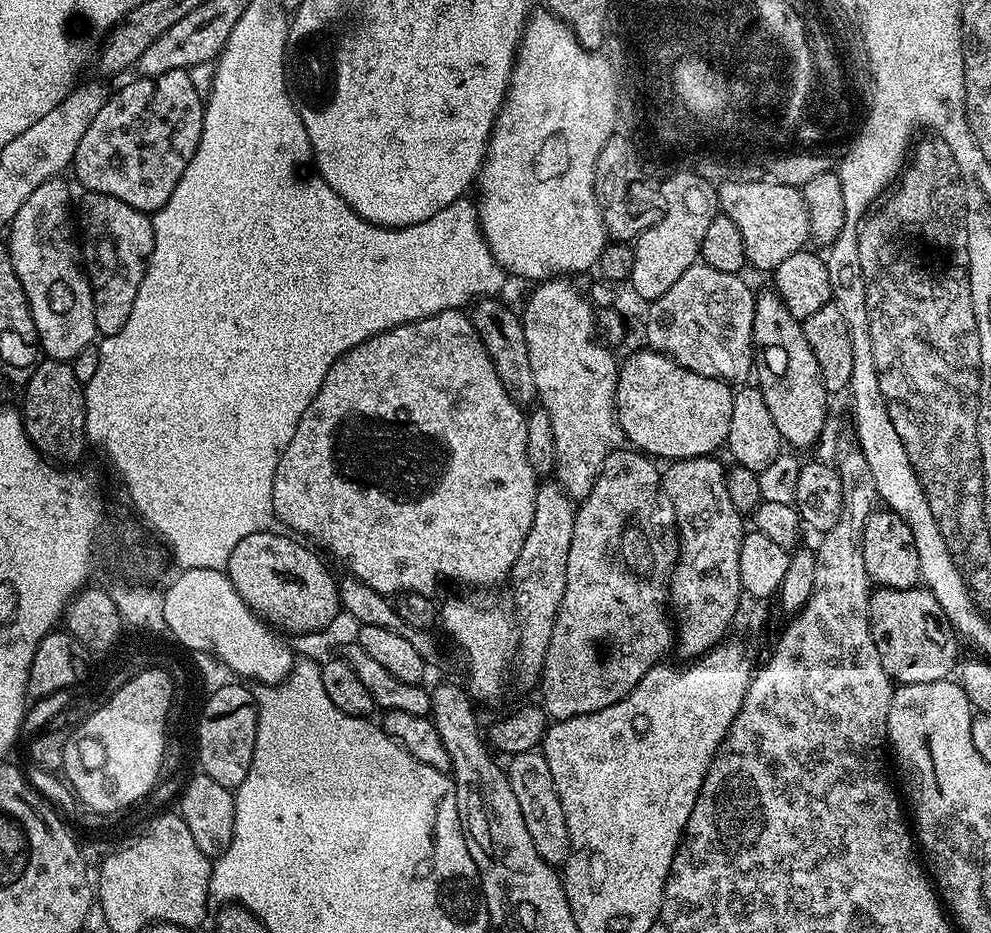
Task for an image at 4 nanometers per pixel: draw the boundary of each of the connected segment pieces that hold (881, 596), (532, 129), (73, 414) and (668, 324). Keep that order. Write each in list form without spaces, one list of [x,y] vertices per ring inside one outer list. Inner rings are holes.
[[[876,588],[868,597],[868,621],[878,658],[897,685],[938,682],[953,675],[958,637],[938,606],[938,598],[927,588]]]
[[[533,11],[529,15],[528,23],[524,25],[524,34],[516,53],[516,64],[512,67],[512,77],[508,83],[508,93],[504,95],[504,104],[496,115],[492,137],[488,140],[488,153],[484,155],[484,164],[478,177],[480,228],[494,258],[509,277],[521,276],[524,280],[539,282],[559,277],[561,274],[572,274],[568,272],[584,272],[587,268],[597,267],[604,245],[609,243],[610,237],[604,228],[600,207],[594,194],[594,166],[598,162],[598,154],[602,154],[602,146],[606,146],[608,139],[617,131],[616,126],[618,127],[615,72],[611,69],[607,57],[599,51],[583,48],[568,25],[551,12]]]
[[[41,359],[24,388],[24,432],[40,455],[60,466],[72,466],[89,443],[84,409],[84,385],[74,376],[67,360]],[[25,387],[25,388],[24,388]]]
[[[697,262],[688,267],[686,274],[682,274],[682,278],[678,278],[678,282],[674,282],[674,286],[670,286],[670,290],[666,290],[666,294],[662,294],[662,298],[651,301],[647,305],[648,321],[644,324],[644,336],[648,339],[647,347],[654,352],[661,352],[663,356],[669,356],[674,362],[678,362],[686,370],[690,370],[694,374],[702,374],[709,376],[715,380],[723,380],[725,382],[737,382],[736,380],[744,380],[748,376],[748,371],[754,368],[754,345],[752,343],[752,332],[758,326],[758,313],[756,310],[757,293],[752,292],[752,288],[743,280],[743,275],[727,272],[726,270],[714,270],[714,266]]]

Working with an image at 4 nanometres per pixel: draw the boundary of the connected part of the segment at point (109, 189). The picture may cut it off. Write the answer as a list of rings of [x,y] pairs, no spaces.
[[[171,68],[169,72],[164,72],[160,76],[139,79],[140,80],[130,81],[125,88],[118,89],[116,96],[109,95],[107,99],[105,99],[102,110],[98,110],[98,114],[90,122],[90,130],[86,130],[86,134],[82,134],[82,142],[78,142],[74,169],[76,168],[76,176],[80,179],[81,189],[90,192],[110,194],[114,198],[118,198],[122,202],[134,206],[139,212],[155,214],[170,198],[170,194],[174,194],[174,190],[178,186],[178,182],[182,178],[186,166],[192,161],[194,154],[198,150],[198,142],[202,138],[202,126],[204,125],[205,101],[200,94],[194,90],[194,85],[190,80],[190,74],[188,70],[185,69]]]

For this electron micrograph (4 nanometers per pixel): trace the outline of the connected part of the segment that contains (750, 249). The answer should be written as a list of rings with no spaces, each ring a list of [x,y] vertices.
[[[755,178],[744,180],[725,179],[718,188],[718,208],[723,215],[730,218],[730,222],[734,222],[734,226],[738,226],[738,230],[742,230],[742,242],[744,243],[744,258],[749,265],[753,264],[760,272],[768,272],[768,274],[775,273],[778,266],[782,266],[782,262],[786,258],[790,258],[790,254],[801,251],[805,247],[804,243],[809,243],[810,237],[808,235],[808,211],[804,202],[803,191],[795,183],[777,182],[769,178]]]

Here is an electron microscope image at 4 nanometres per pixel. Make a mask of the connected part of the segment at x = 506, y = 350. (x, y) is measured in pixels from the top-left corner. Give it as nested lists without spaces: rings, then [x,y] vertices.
[[[483,298],[475,301],[470,308],[470,319],[478,338],[482,338],[482,346],[486,346],[486,354],[490,354],[494,362],[494,370],[498,370],[498,378],[502,378],[502,386],[506,386],[506,394],[510,394],[516,404],[528,406],[537,399],[537,395],[534,370],[530,367],[530,350],[526,350],[524,321],[517,313],[515,316],[502,300]]]

